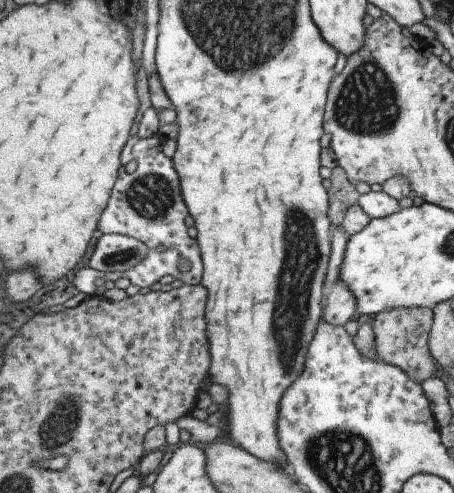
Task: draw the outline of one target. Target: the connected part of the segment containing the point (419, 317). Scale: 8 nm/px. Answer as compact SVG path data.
M425 307L387 308L375 314L372 323L377 359L401 368L413 382L423 385L436 375L437 365L428 352L427 338L432 324L432 310Z

